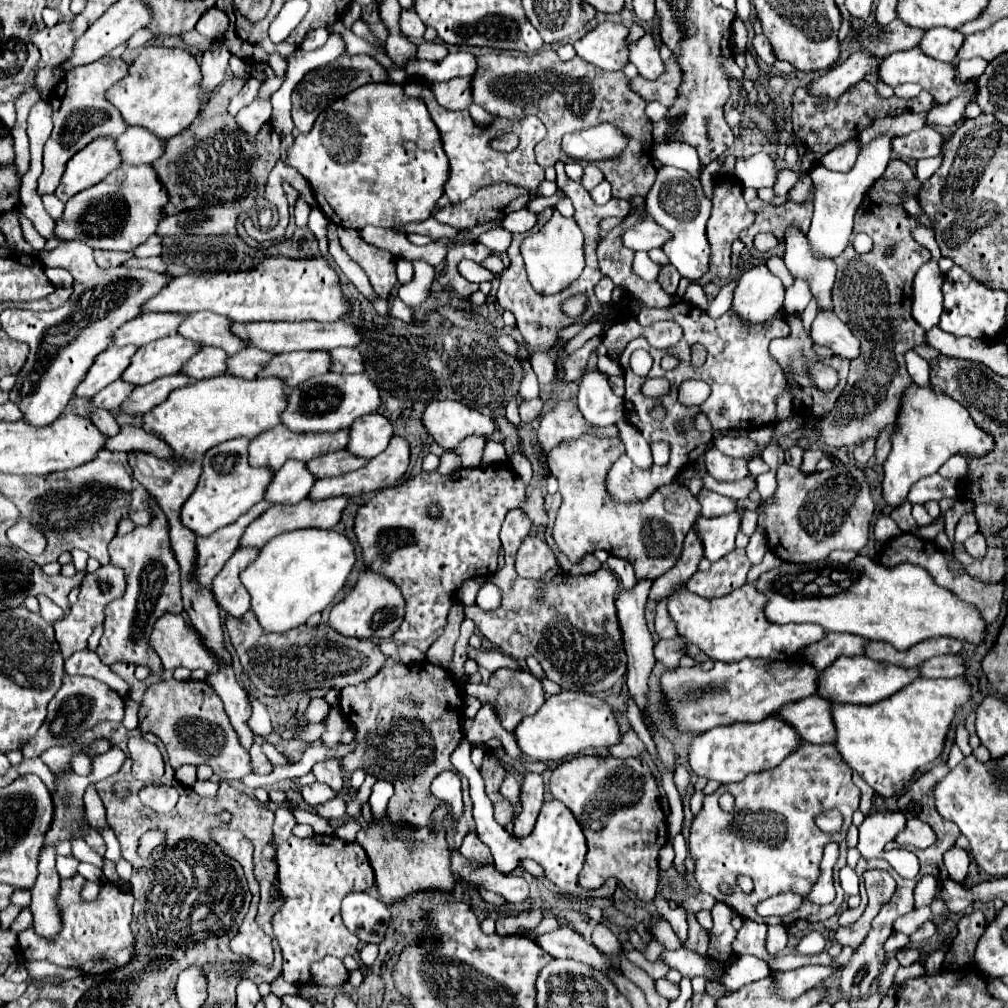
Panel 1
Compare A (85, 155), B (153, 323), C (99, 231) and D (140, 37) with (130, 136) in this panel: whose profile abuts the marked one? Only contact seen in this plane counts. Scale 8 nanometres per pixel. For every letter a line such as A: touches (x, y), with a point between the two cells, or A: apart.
A: touches (119, 151)
B: apart
C: touches (136, 164)
D: apart

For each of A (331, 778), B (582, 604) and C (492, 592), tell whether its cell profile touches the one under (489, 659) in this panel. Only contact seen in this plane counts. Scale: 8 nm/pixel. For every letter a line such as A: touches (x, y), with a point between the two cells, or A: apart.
A: apart
B: touches (507, 655)
C: apart

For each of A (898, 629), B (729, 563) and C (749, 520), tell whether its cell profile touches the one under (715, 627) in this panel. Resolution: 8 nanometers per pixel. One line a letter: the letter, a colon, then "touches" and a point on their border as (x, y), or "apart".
A: touches (784, 623)
B: touches (713, 597)
C: apart

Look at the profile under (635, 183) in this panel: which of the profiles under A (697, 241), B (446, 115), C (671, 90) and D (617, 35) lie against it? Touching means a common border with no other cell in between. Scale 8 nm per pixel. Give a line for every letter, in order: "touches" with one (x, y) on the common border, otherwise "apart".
A: touches (652, 182)
B: touches (539, 141)
C: touches (637, 93)
D: touches (597, 65)

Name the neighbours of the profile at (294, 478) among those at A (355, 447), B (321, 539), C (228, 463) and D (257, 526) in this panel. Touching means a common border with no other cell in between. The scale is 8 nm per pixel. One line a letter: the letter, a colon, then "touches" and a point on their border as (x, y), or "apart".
A: apart
B: apart
C: touches (268, 484)
D: touches (291, 503)

